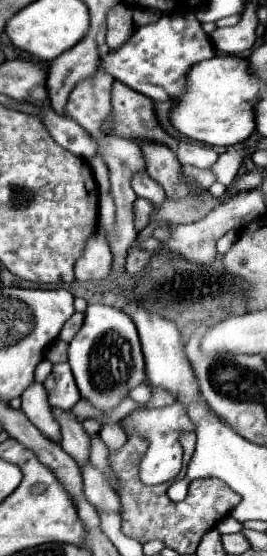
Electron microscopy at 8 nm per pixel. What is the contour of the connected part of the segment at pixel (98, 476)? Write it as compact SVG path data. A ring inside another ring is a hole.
M87 464L81 470L81 474L83 474L83 492L85 492L85 498L95 508L109 508L109 512L121 514L119 496L109 488L109 484L103 478L103 474L97 468L93 468L91 464Z

